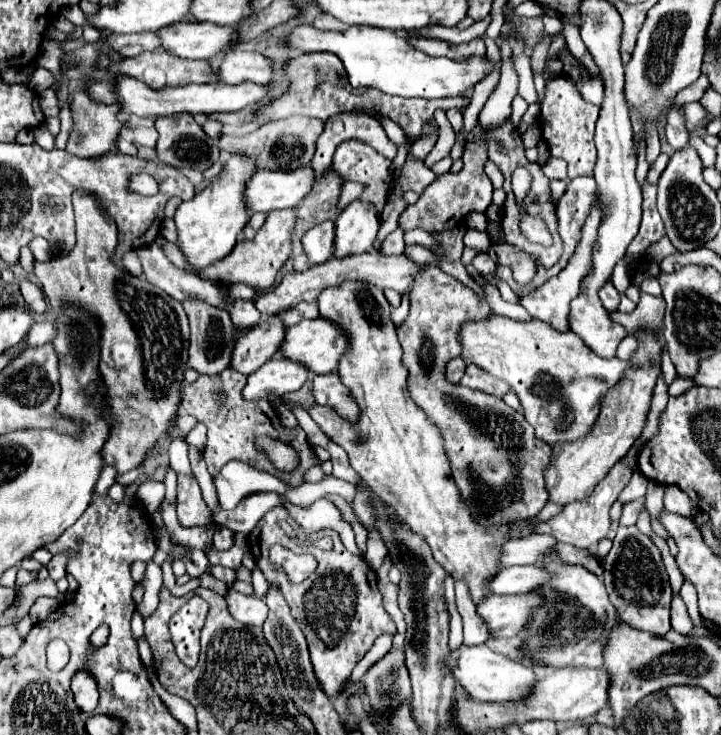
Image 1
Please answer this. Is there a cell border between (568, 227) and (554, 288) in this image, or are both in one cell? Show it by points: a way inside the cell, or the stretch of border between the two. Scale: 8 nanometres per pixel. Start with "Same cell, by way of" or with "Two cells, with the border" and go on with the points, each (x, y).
Two cells, with the border (520, 298), (533, 293), (545, 281), (558, 275), (567, 266), (569, 259), (573, 256), (574, 250), (581, 240), (581, 229), (589, 216), (597, 193)

